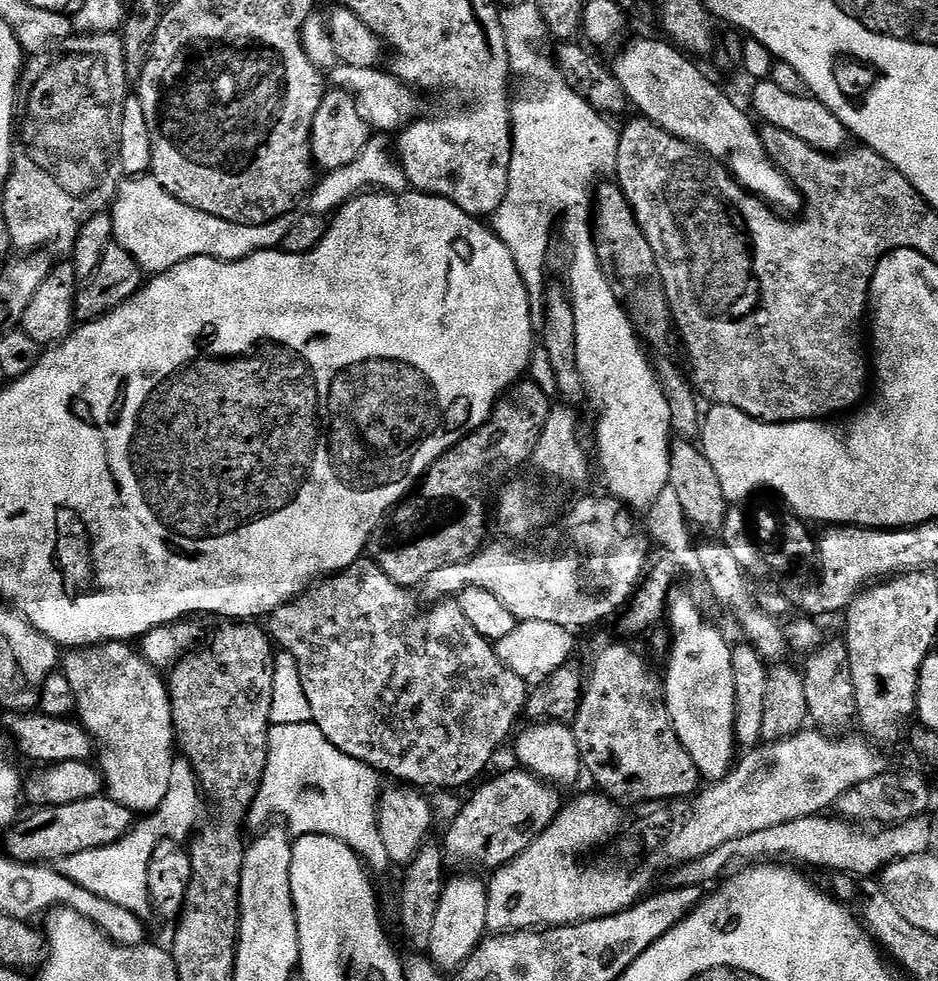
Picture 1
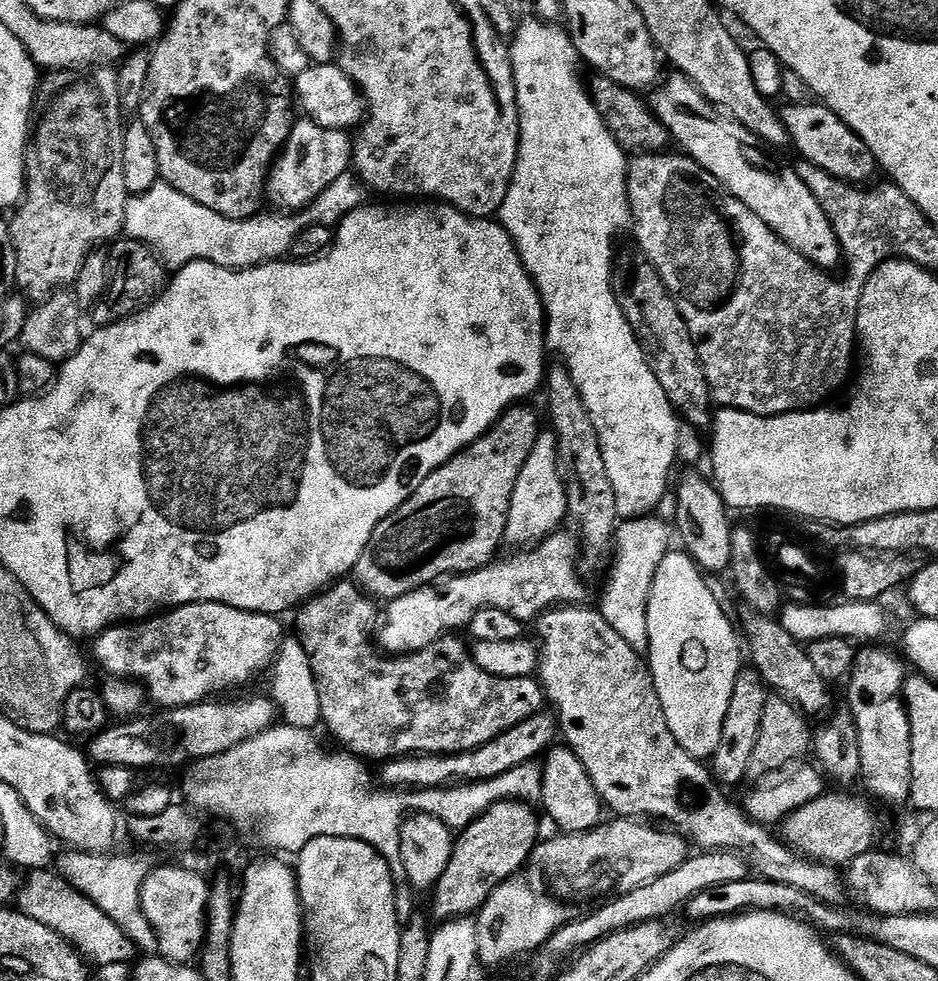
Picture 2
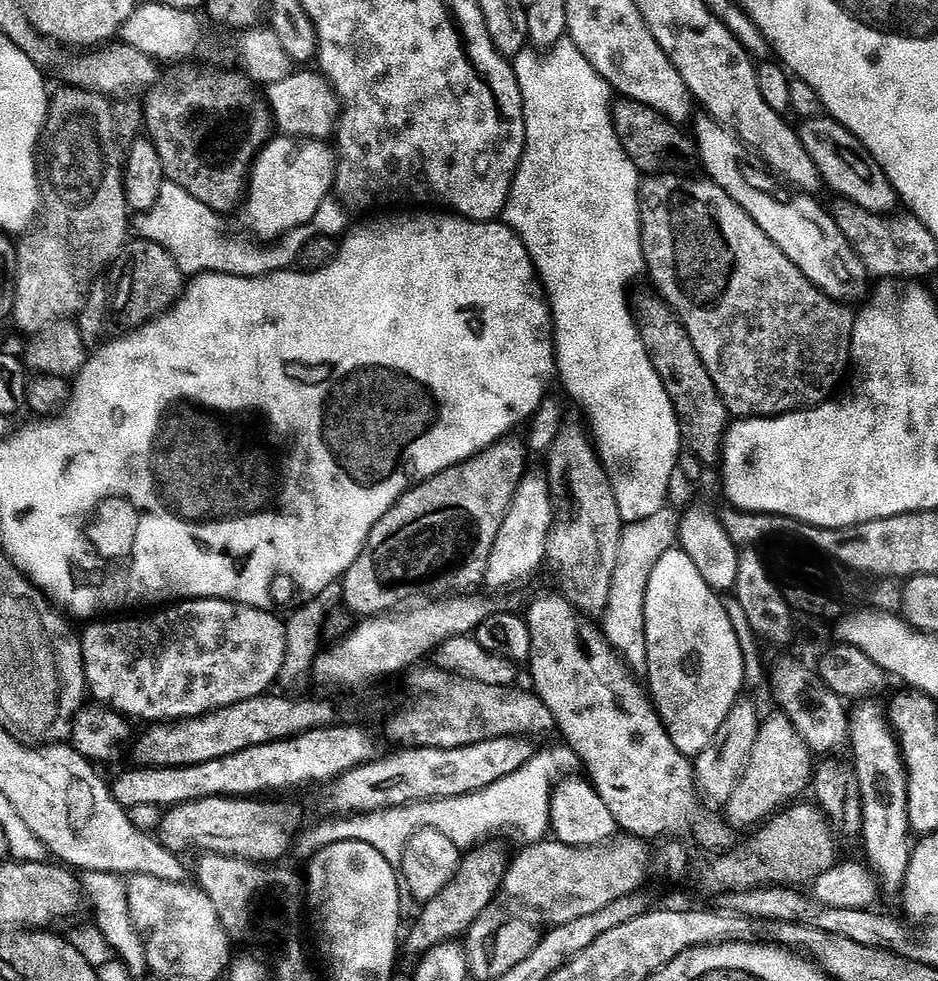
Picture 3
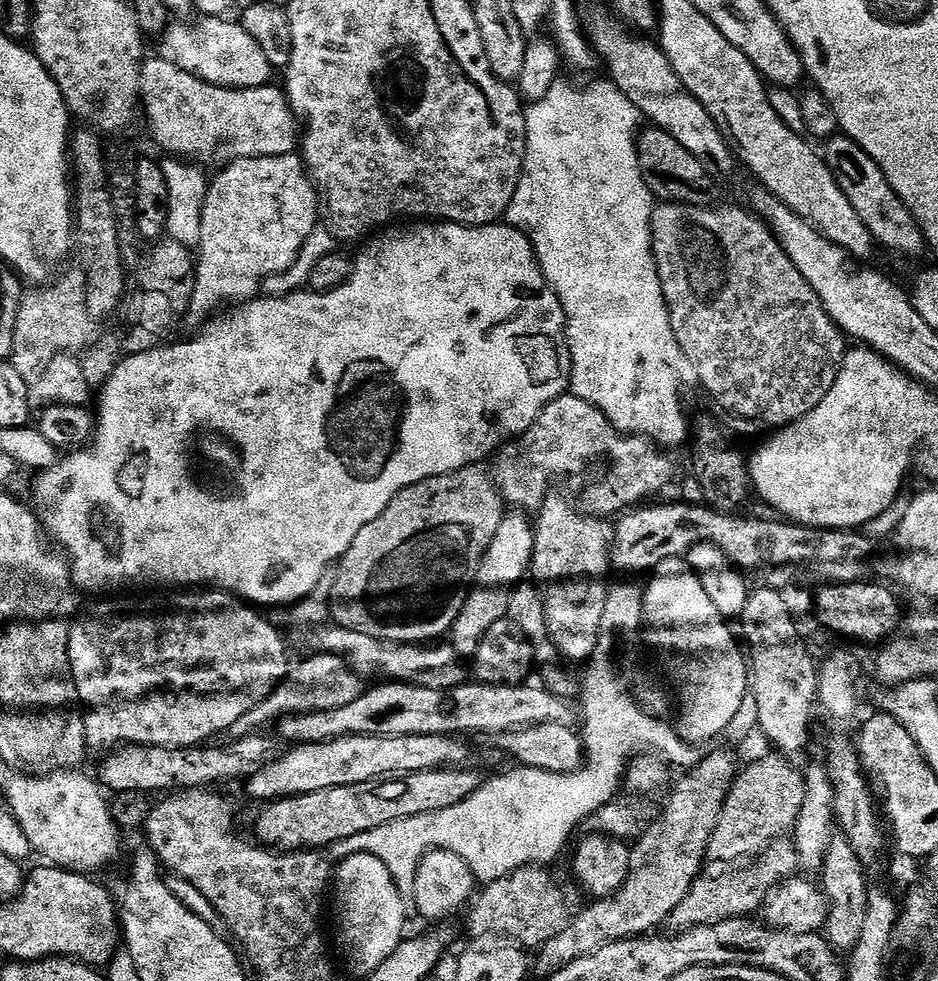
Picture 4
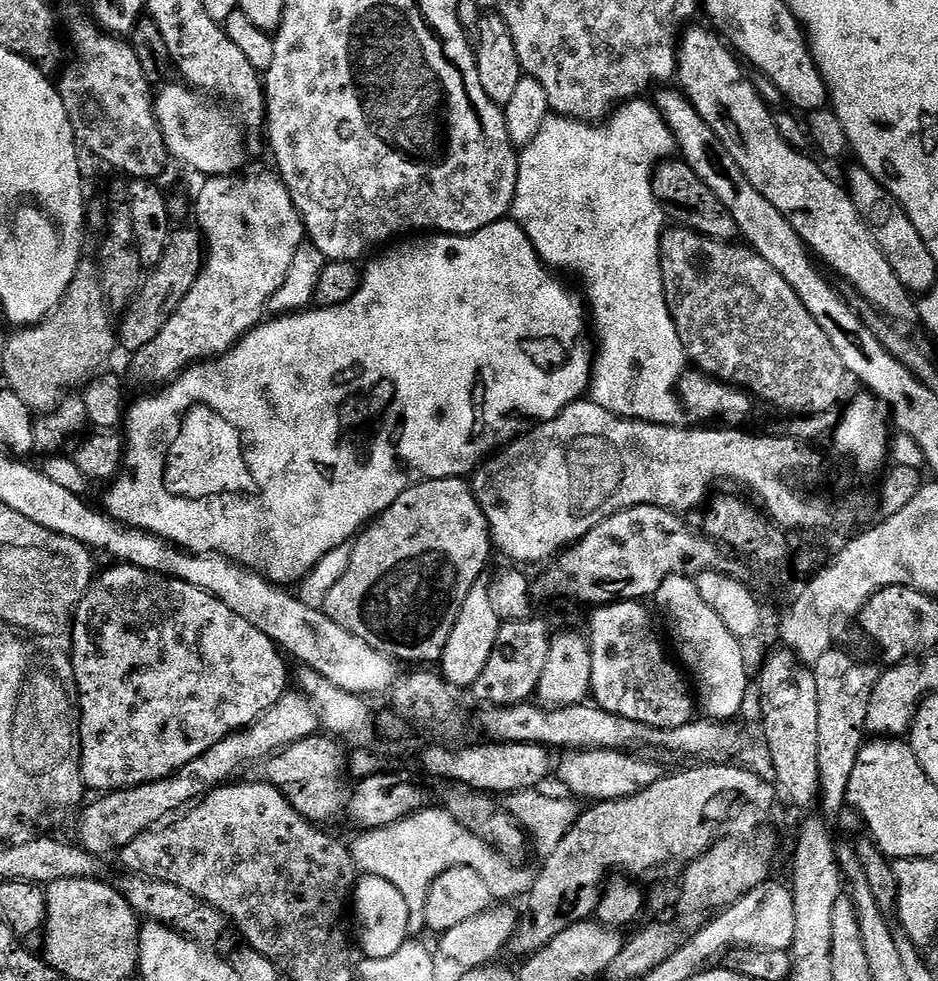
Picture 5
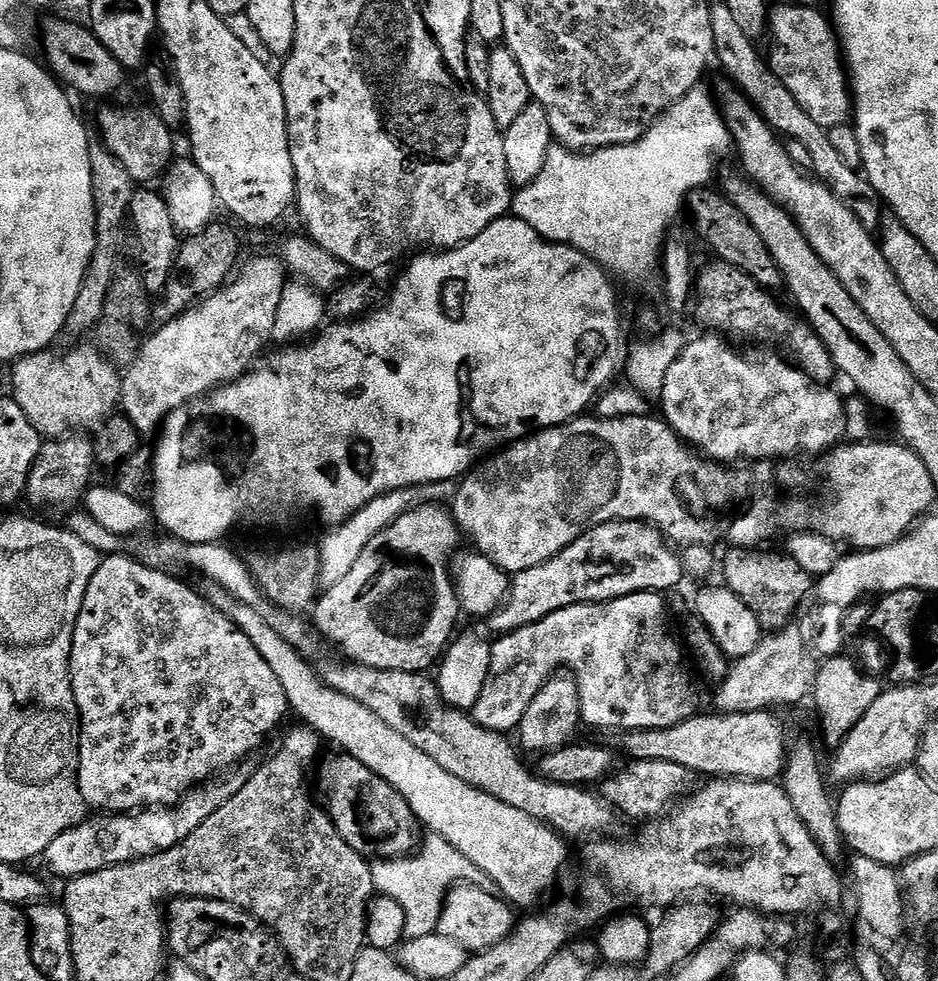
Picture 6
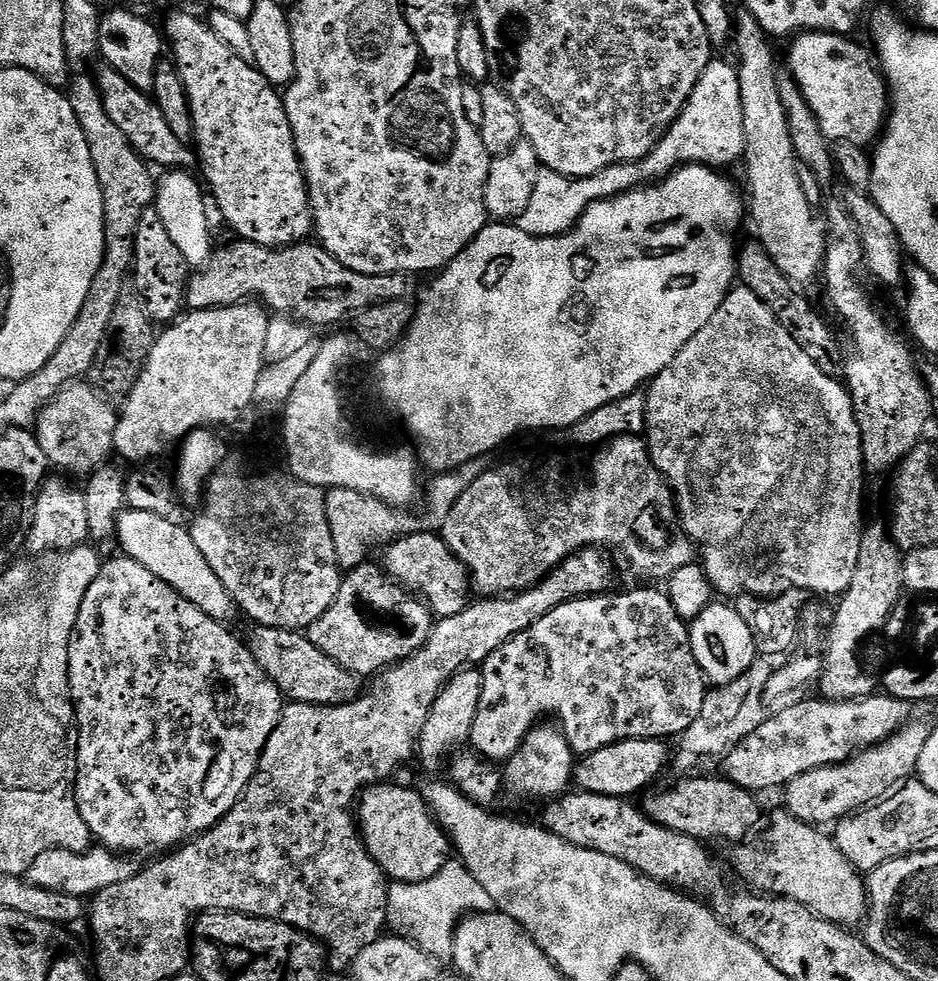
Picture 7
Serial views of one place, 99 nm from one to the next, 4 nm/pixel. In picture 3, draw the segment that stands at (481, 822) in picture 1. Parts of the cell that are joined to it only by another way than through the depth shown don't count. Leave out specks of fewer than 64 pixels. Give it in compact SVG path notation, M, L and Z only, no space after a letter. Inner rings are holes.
M472 850L461 859L460 871L457 872L456 878L446 886L446 890L442 890L442 894L438 894L434 898L423 901L420 917L412 924L412 929L407 929L406 944L408 940L408 952L415 958L423 957L424 953L429 952L431 948L436 948L440 944L451 944L459 941L461 938L467 937L468 931L476 924L481 923L485 918L484 911L492 904L492 899L501 891L504 883L506 869L506 860L492 852L482 852L480 850Z

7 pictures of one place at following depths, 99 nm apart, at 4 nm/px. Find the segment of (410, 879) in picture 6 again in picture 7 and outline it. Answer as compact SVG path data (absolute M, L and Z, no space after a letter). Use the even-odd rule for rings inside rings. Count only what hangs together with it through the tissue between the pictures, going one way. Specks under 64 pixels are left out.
M450 862L434 874L434 878L426 878L426 882L417 884L393 883L388 890L388 914L390 924L399 935L406 940L411 940L413 944L419 944L422 951L440 962L447 961L454 950L454 938L456 937L456 927L460 925L461 920L469 914L489 911L490 901L486 890L482 890L482 882L470 874L463 863Z

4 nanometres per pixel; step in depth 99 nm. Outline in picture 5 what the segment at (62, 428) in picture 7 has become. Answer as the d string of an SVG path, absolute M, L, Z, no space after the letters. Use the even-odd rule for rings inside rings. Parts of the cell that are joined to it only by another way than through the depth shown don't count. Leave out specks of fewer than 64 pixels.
M78 278L69 286L64 297L63 307L68 308L65 316L53 314L41 324L21 327L8 336L2 376L8 381L8 387L18 394L18 398L22 398L22 402L26 402L33 413L47 414L56 409L69 393L93 379L95 372L92 371L96 364L106 363L112 351L117 351L118 340L113 335L114 328L108 325L107 314L80 312L80 307L98 307L100 300L102 304L101 285L97 281L95 284L92 280Z

